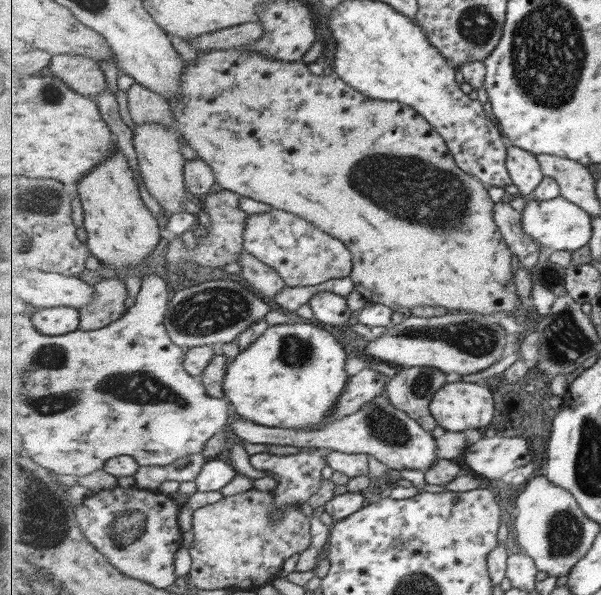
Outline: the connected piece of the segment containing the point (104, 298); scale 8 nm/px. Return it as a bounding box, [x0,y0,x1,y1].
[80,279,129,331]

